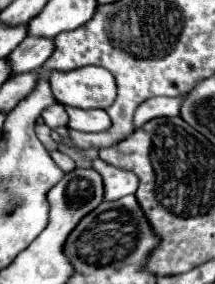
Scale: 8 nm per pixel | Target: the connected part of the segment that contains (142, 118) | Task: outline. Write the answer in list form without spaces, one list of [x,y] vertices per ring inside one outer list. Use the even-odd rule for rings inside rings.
[[[177,96],[177,98],[151,98],[147,102],[143,102],[135,116],[133,116],[133,130],[139,130],[145,122],[153,120],[153,118],[165,118],[165,116],[177,116],[179,114],[179,106],[181,106],[181,100],[185,96]]]

